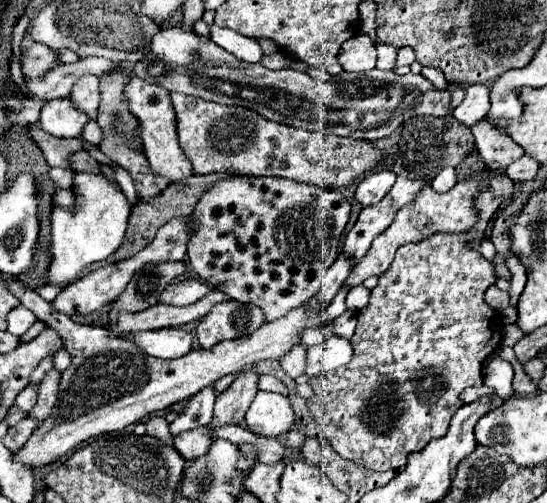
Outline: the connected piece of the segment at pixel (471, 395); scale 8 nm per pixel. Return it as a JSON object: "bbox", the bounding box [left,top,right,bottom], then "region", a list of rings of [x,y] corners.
{"bbox":[461,385,495,403],"region":[[[485,385],[483,387],[469,387],[461,393],[461,401],[471,403],[471,401],[477,401],[481,397],[491,397],[491,395],[495,395],[495,391],[491,387],[485,387]]]}

